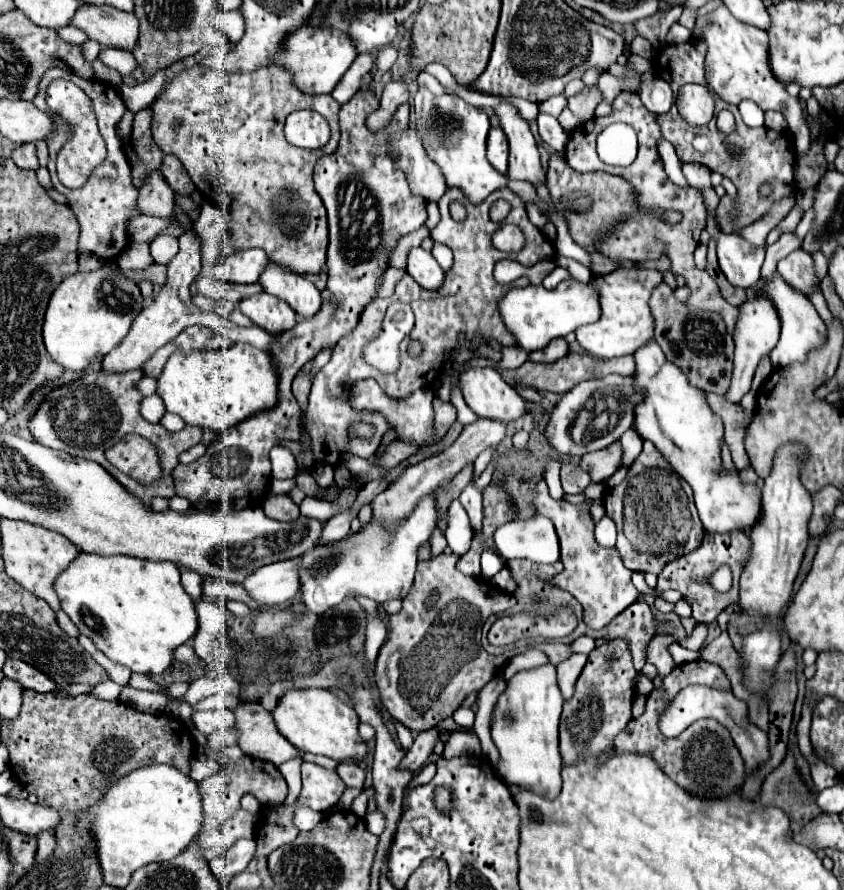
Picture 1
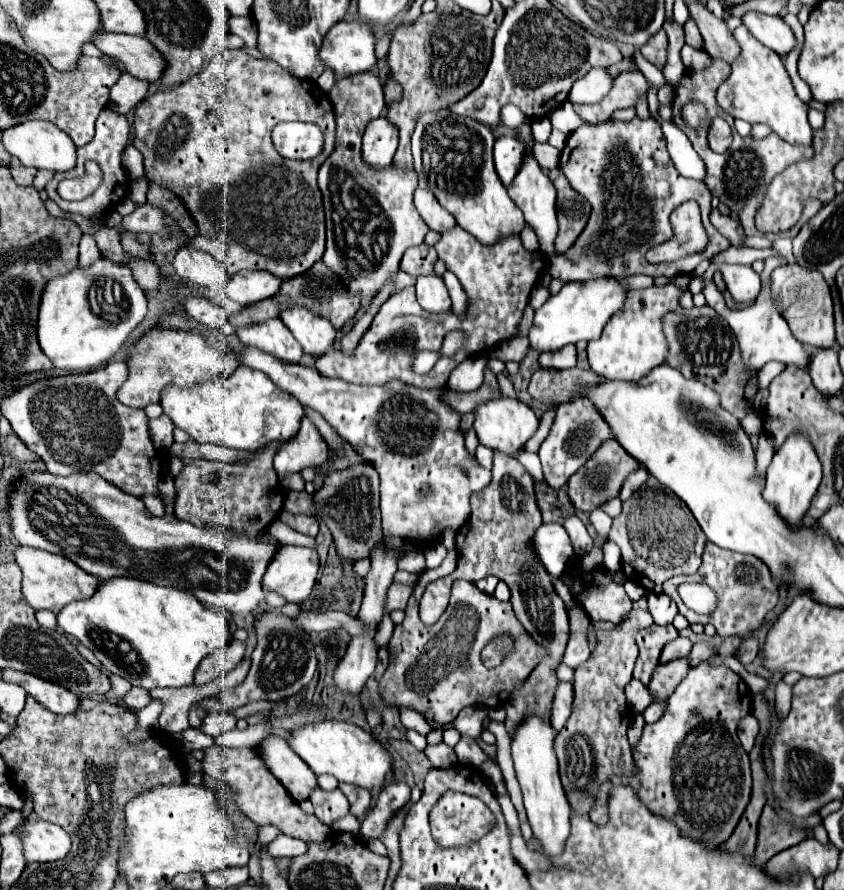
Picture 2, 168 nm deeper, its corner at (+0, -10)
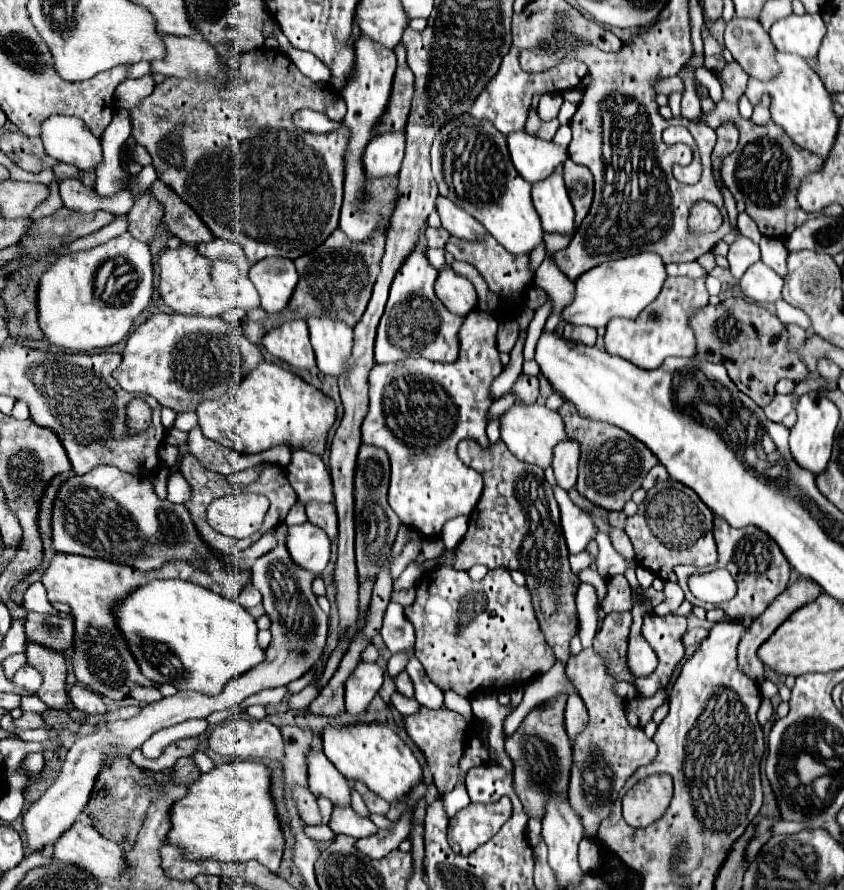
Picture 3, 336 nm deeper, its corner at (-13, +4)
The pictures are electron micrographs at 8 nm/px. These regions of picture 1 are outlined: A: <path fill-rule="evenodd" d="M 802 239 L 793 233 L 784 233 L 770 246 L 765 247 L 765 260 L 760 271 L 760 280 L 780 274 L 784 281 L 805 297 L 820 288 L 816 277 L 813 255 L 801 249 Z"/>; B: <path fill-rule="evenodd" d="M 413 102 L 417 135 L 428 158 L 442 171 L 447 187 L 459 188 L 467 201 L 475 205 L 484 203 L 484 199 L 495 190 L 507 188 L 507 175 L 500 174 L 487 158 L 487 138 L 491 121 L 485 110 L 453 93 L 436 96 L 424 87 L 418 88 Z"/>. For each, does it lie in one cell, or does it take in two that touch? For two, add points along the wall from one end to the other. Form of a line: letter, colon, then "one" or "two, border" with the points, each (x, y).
A: two, border (799, 248), (792, 250), (776, 264), (777, 272)
B: one

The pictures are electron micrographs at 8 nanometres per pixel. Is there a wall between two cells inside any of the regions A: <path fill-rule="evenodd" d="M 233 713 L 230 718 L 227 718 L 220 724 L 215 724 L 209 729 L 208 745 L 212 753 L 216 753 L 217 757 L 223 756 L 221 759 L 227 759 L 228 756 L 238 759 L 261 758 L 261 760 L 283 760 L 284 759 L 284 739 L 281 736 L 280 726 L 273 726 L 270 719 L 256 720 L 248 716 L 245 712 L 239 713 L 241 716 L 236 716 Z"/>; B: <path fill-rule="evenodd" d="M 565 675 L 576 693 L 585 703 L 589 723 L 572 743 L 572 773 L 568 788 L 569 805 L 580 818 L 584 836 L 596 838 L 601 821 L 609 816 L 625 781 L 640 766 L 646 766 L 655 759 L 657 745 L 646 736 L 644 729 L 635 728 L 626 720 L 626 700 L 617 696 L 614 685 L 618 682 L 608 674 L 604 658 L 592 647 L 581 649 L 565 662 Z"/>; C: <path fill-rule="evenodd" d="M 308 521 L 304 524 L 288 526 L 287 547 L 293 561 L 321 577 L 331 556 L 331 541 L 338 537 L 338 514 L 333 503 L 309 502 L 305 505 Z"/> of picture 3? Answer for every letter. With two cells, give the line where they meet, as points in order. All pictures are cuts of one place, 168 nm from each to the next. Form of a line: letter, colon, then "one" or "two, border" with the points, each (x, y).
A: one
B: one
C: two, border (308, 521), (320, 527), (331, 540)

